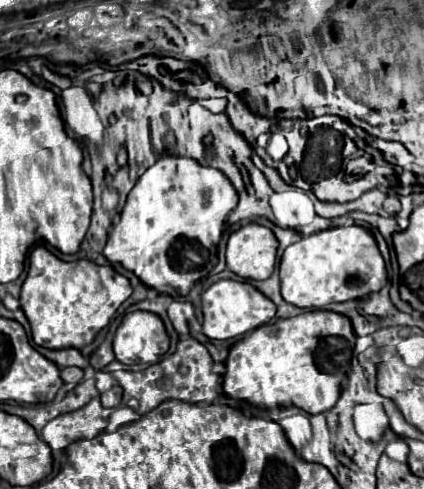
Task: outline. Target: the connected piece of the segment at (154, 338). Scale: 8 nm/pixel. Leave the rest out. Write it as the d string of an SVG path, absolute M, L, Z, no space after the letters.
M131 312L125 314L117 328L117 346L113 338L115 358L123 364L155 364L169 350L169 336L157 314Z

